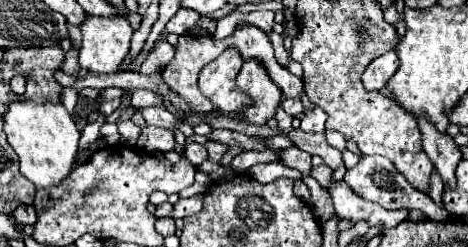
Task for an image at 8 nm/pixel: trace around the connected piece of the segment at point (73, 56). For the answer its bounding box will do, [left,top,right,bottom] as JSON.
[62,47,86,77]

